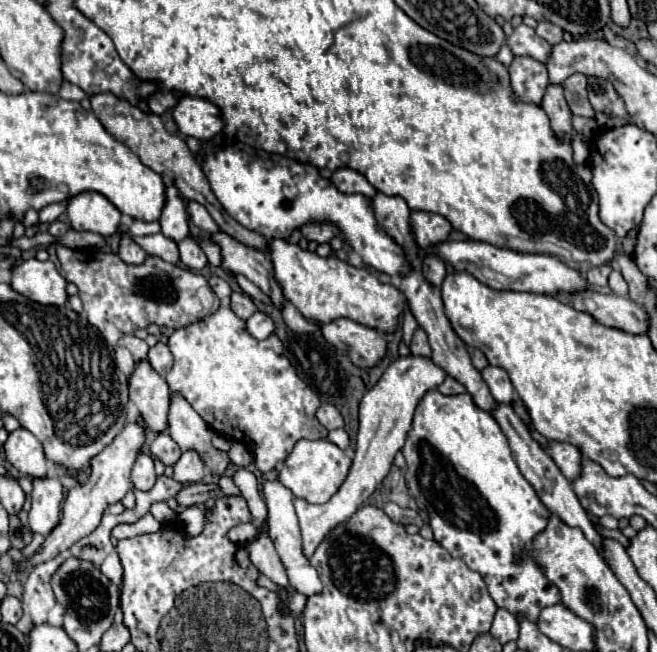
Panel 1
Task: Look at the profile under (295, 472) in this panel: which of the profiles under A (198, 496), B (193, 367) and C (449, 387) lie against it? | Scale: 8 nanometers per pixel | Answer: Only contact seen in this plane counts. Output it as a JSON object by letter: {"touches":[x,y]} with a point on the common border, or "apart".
{"A":"apart","B":{"touches":[302,439]},"C":"apart"}

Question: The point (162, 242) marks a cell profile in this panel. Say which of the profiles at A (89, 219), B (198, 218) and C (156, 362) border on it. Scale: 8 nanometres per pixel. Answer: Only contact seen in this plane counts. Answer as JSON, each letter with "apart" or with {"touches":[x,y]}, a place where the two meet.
{"A":"apart","B":"apart","C":"apart"}

